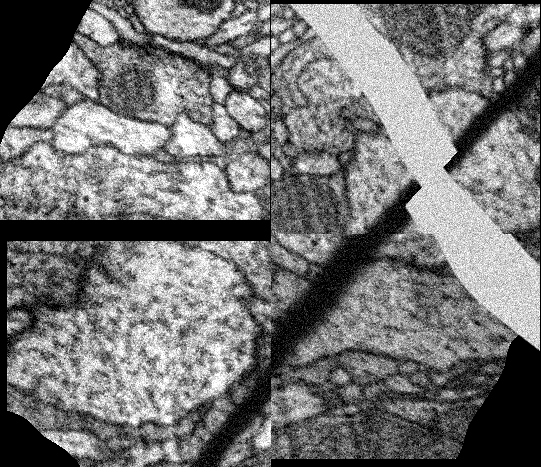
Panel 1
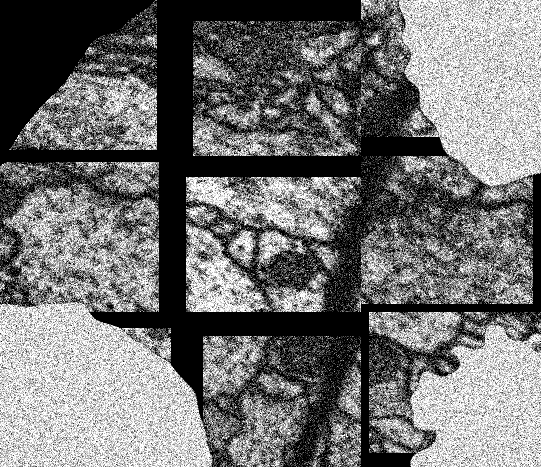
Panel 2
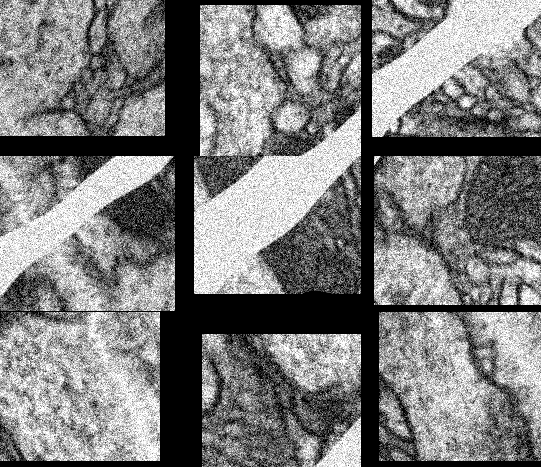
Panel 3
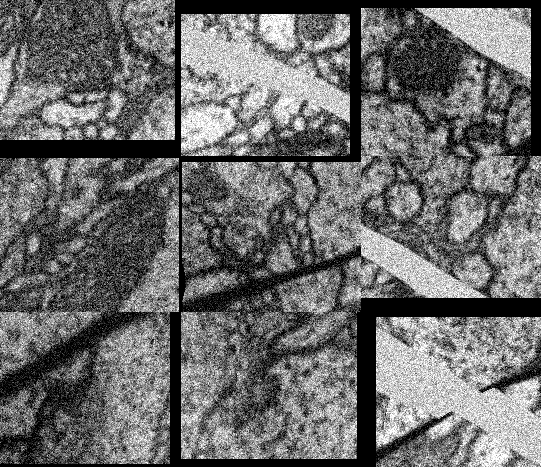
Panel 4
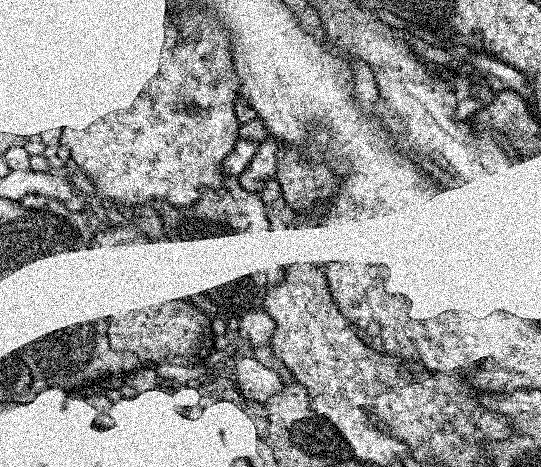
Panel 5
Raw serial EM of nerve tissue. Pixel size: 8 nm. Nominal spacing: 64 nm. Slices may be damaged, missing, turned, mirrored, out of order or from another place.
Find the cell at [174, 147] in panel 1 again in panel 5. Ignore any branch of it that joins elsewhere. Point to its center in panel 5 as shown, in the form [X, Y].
[256, 381]

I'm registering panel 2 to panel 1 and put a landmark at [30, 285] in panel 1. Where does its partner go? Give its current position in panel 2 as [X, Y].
[485, 219]

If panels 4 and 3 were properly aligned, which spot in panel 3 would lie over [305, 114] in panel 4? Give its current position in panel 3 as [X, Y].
[460, 94]

